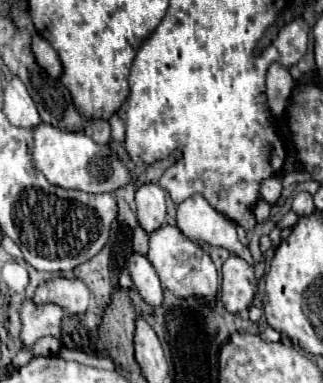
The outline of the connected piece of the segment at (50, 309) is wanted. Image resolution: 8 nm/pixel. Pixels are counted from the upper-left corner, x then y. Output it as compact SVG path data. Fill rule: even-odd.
M25 299L21 305L21 341L25 347L31 347L43 335L61 335L63 309L57 305L37 307L31 299Z

